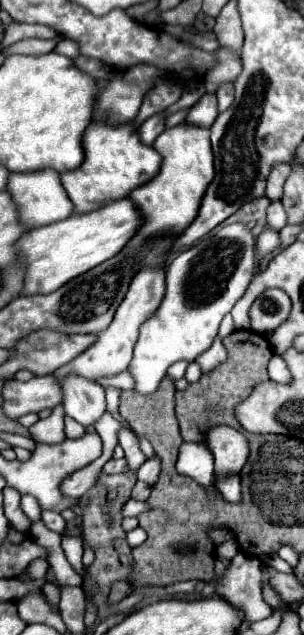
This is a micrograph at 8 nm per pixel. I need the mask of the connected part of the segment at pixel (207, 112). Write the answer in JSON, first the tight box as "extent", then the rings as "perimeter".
{"extent":[186,94,218,128],"perimeter":[[[204,94],[198,104],[194,104],[188,112],[186,122],[190,124],[202,124],[204,128],[210,128],[212,122],[218,116],[218,100],[216,94]]]}

